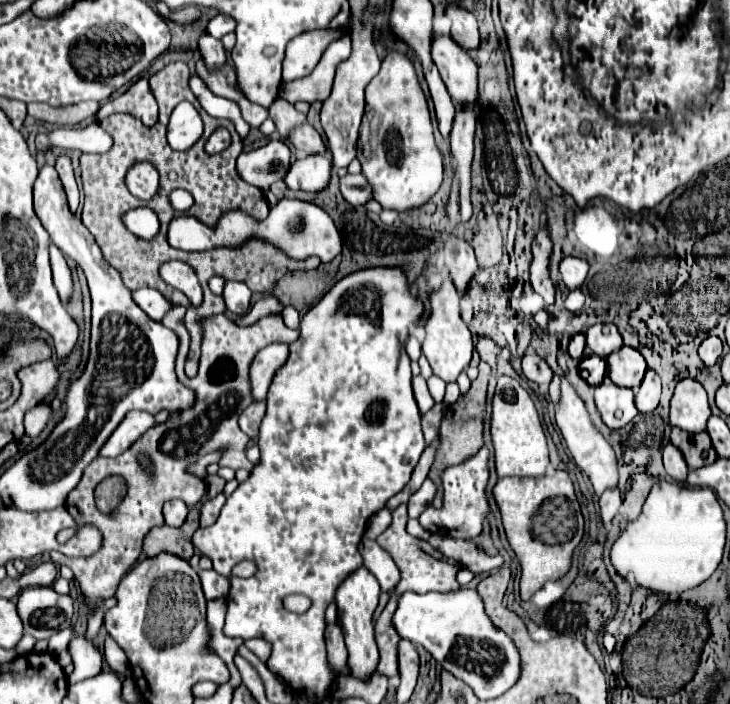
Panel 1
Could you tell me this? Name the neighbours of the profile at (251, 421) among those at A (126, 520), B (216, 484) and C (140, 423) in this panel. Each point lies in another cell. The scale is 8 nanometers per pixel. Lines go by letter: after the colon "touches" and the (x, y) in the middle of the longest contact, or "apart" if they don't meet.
A: touches (240, 426)
B: apart
C: apart

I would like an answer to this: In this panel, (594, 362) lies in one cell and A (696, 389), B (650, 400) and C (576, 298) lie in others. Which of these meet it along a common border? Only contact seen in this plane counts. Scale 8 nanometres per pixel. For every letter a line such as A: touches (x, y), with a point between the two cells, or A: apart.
A: apart
B: apart
C: apart

